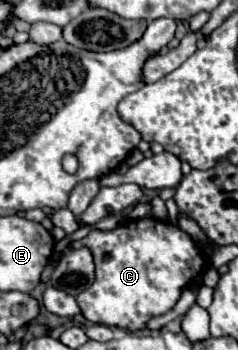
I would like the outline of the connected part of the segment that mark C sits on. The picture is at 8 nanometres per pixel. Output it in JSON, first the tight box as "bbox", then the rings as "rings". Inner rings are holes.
{"bbox":[69,219,209,331],"rings":[[[133,219],[127,223],[121,223],[119,227],[115,227],[111,231],[91,229],[83,239],[73,241],[69,245],[69,249],[81,249],[83,245],[87,245],[87,249],[91,249],[91,253],[93,253],[95,281],[91,283],[89,289],[85,289],[83,293],[77,295],[81,313],[91,323],[101,323],[101,325],[117,327],[117,329],[125,329],[125,331],[143,331],[147,327],[149,319],[169,313],[175,307],[175,303],[179,301],[181,291],[187,287],[187,283],[201,277],[209,267],[209,259],[201,253],[197,243],[185,231],[177,229],[175,225],[171,225],[167,221],[159,221],[159,219]],[[105,253],[111,255],[107,265],[103,261]]]}

